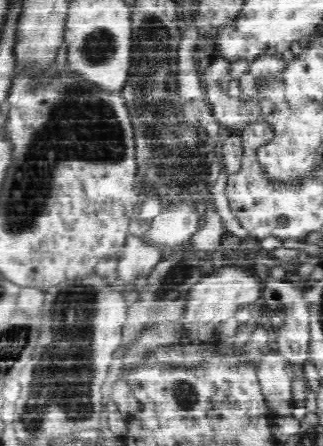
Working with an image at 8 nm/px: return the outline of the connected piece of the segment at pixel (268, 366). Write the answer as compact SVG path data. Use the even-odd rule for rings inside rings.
M269 348L265 358L257 366L257 376L260 389L266 405L279 416L292 416L295 406L292 399L292 378L285 371L289 362L283 356L273 354Z

